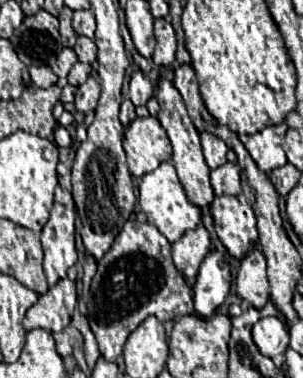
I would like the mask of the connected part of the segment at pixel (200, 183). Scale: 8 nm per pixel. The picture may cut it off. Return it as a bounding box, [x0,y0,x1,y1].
[155,78,215,210]

